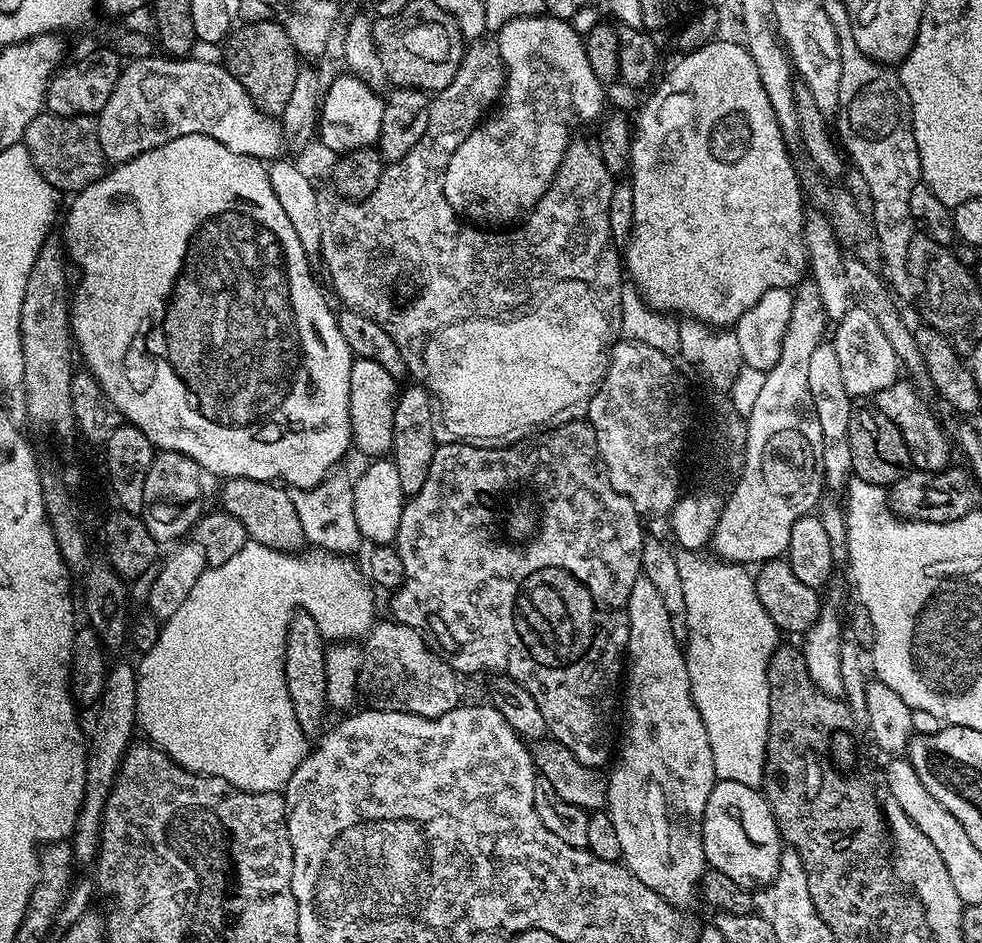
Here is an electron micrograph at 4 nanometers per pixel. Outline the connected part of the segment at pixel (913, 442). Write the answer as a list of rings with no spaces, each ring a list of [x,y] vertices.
[[[898,378],[893,384],[887,384],[882,390],[878,390],[874,397],[874,406],[882,410],[886,418],[894,422],[894,426],[901,431],[905,439],[906,449],[909,451],[911,467],[917,472],[940,472],[953,463],[952,450],[954,444],[949,433],[944,433],[935,414],[928,409],[925,398],[915,385],[907,379]]]

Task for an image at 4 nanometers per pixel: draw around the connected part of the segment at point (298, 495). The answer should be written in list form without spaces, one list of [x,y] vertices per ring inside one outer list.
[[[329,474],[318,486],[297,488],[291,493],[294,509],[302,524],[304,539],[317,549],[337,554],[356,554],[362,545],[357,519],[354,514],[355,490],[351,476]]]

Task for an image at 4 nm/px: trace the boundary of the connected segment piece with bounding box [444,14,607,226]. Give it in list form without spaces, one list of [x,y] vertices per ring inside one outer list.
[[[547,14],[516,16],[498,29],[498,36],[505,71],[501,97],[489,116],[477,125],[458,150],[454,150],[444,175],[446,202],[450,202],[452,209],[461,217],[484,224],[490,222],[492,226],[531,213],[552,184],[573,139],[574,128],[603,115],[607,92],[606,86],[591,69],[582,37],[569,21]]]

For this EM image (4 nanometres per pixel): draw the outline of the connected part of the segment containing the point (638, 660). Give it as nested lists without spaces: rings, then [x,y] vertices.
[[[643,578],[636,580],[630,590],[628,599],[628,650],[626,653],[626,682],[632,685],[628,693],[628,712],[632,715],[632,729],[623,737],[624,749],[619,749],[618,759],[615,761],[616,769],[612,776],[607,777],[608,781],[608,802],[606,813],[613,822],[614,829],[617,830],[618,841],[621,843],[621,854],[623,863],[654,894],[658,894],[667,904],[671,904],[677,910],[685,910],[692,903],[697,903],[700,891],[700,880],[706,871],[706,861],[704,859],[704,839],[702,838],[702,826],[704,825],[704,811],[706,802],[710,798],[710,790],[716,785],[716,771],[714,770],[714,754],[710,754],[710,738],[706,738],[706,726],[698,714],[698,710],[692,701],[692,683],[688,677],[688,661],[685,649],[681,641],[674,638],[674,630],[670,630],[670,614],[666,614],[666,606],[662,602],[662,597],[658,594],[658,589],[653,583]]]

